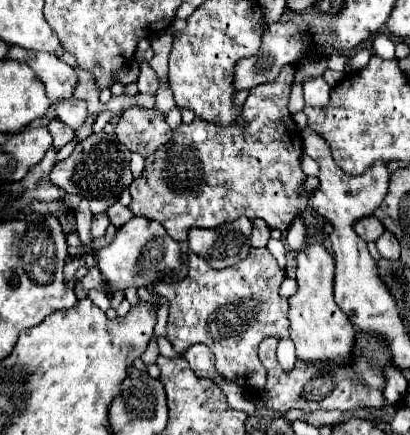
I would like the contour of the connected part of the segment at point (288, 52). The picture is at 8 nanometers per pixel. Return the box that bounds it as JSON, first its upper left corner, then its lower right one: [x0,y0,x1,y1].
[233,20,311,92]

